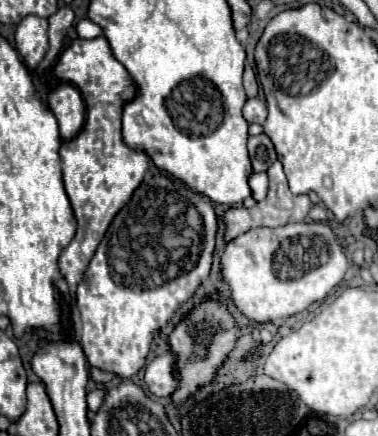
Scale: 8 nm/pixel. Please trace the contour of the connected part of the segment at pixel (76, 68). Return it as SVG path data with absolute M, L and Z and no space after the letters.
M106 38L72 40L72 44L58 56L58 64L52 74L62 82L74 84L86 102L84 128L76 138L66 140L60 148L64 186L78 220L76 236L60 254L60 272L70 286L68 298L74 300L74 290L82 280L106 228L118 210L130 200L132 192L142 184L144 172L148 170L148 156L142 150L130 148L122 138L122 110L124 104L138 96L138 86L130 78L128 70L112 56Z

